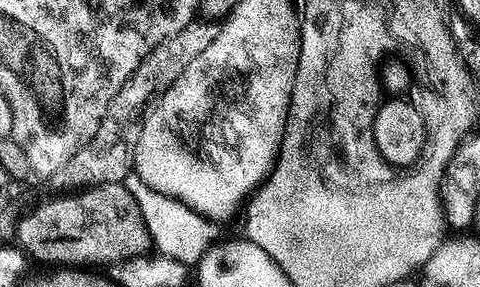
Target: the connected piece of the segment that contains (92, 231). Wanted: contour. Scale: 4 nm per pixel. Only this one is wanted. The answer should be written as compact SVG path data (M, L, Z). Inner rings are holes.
M113 182L99 186L87 186L73 192L62 192L58 198L42 202L31 214L22 218L18 226L17 245L31 259L38 262L62 262L58 264L78 264L74 262L110 262L117 264L125 258L135 258L151 249L150 233L144 224L144 216L132 196L129 185Z

